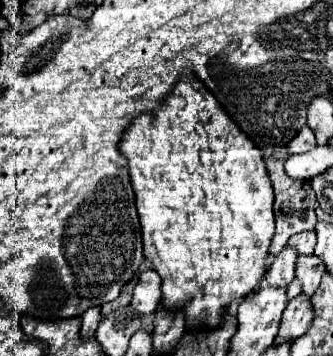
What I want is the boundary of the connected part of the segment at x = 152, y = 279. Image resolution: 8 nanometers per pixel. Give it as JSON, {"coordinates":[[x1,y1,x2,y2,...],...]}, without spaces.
{"coordinates":[[147,269,139,275,129,307,135,309,135,313,139,315,151,315,159,305,159,297,161,297,161,279,153,269]]}

